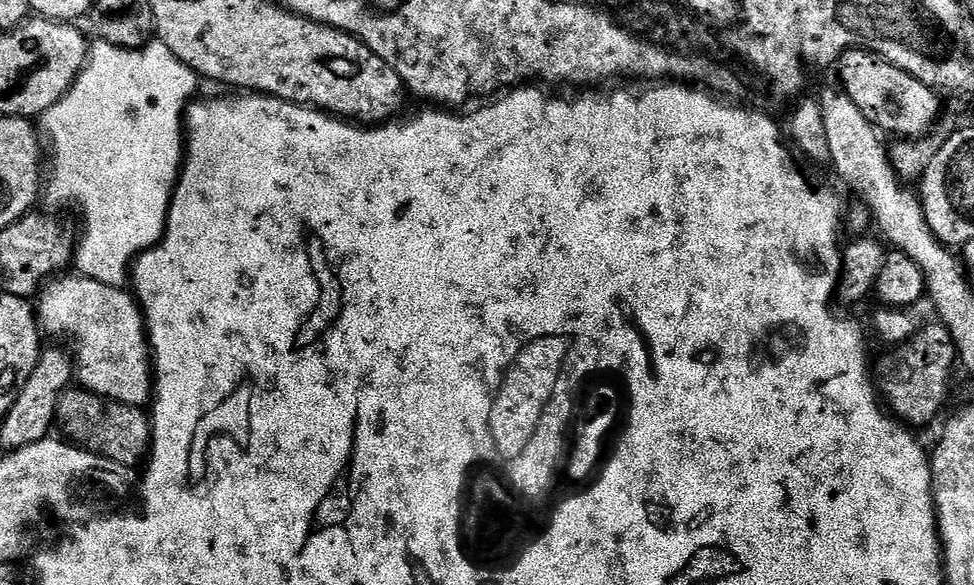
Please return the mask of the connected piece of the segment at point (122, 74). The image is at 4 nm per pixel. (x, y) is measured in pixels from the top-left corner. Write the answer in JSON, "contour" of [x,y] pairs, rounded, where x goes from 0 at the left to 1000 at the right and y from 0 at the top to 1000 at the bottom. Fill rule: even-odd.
{"contour":[[[162,65],[148,77],[146,82],[122,82],[116,75],[99,72],[93,77],[90,101],[86,118],[82,121],[82,130],[73,154],[69,157],[60,176],[46,191],[43,200],[43,226],[53,244],[53,303],[48,303],[47,328],[53,333],[53,342],[57,349],[75,349],[82,356],[82,369],[86,374],[86,397],[81,398],[80,415],[76,432],[76,458],[79,467],[97,482],[111,479],[123,479],[130,487],[133,479],[133,460],[141,438],[145,431],[152,429],[158,419],[164,415],[168,403],[168,385],[172,381],[172,356],[177,350],[177,330],[181,326],[181,309],[185,304],[187,275],[191,267],[191,186],[198,176],[197,162],[201,157],[203,132],[196,116],[190,109]]]}

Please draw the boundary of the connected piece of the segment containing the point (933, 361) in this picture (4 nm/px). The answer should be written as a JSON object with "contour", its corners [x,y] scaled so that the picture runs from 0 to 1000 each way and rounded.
{"contour":[[[964,550],[953,554],[950,561],[948,556],[934,581],[913,602],[916,603],[906,610],[903,624],[897,629],[902,675],[921,718],[946,735],[968,701],[973,668],[977,663],[977,634],[984,629],[984,603],[975,564]]]}

